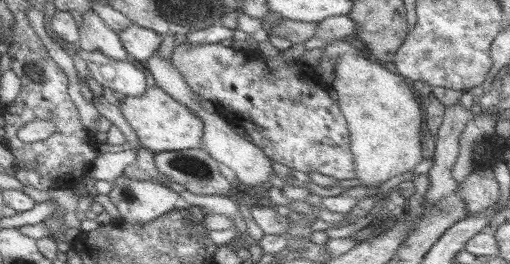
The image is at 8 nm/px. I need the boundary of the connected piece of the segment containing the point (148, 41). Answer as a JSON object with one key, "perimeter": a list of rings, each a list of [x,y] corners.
{"perimeter":[[[130,24],[125,30],[119,32],[119,40],[127,53],[130,62],[142,66],[152,54],[157,53],[163,36],[154,30],[148,30],[136,24]]]}

